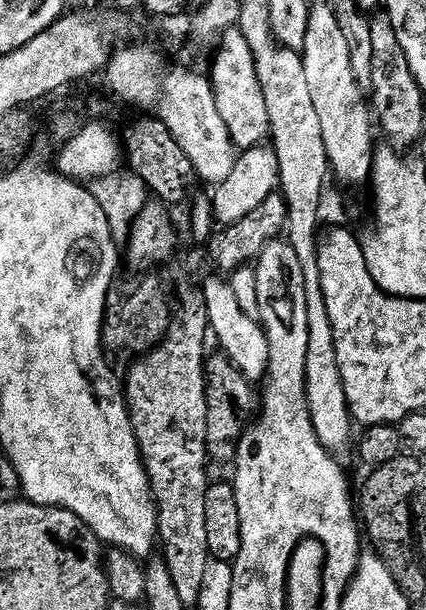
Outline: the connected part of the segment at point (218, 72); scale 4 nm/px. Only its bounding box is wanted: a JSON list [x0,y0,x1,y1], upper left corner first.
[208,28,270,151]

